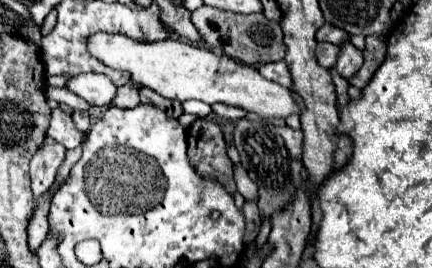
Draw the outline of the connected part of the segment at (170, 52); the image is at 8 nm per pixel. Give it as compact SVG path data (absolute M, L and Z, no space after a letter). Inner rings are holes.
M95 33L89 35L87 51L111 69L125 71L135 83L151 87L155 93L175 99L199 99L207 105L225 103L231 107L245 109L263 119L287 119L293 113L301 113L305 103L301 97L287 87L267 81L255 67L237 63L227 55L215 55L207 47L193 47L183 41L163 39L163 41L139 41L121 33Z

